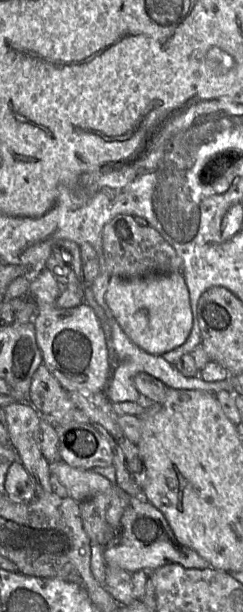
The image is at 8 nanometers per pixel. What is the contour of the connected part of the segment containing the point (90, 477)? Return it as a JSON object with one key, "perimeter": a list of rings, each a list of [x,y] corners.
{"perimeter":[[[63,460],[50,463],[49,469],[64,485],[68,497],[78,503],[105,492],[112,486],[107,478],[93,470],[73,468]]]}

